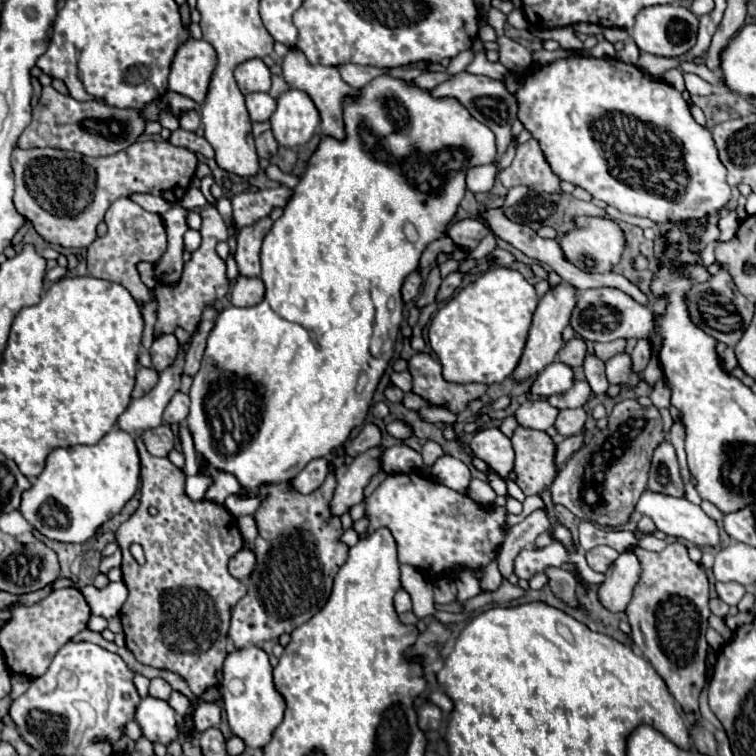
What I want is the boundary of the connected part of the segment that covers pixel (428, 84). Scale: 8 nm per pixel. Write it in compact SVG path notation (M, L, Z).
M421 73L419 77L413 79L413 85L419 85L419 89L433 89L435 85L447 81L447 73Z

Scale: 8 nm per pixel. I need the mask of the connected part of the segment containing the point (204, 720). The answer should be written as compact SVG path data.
M217 699L217 701L203 701L195 713L193 713L193 719L195 719L195 731L201 733L209 727L217 727L219 721L221 721L221 711L223 711L223 699Z

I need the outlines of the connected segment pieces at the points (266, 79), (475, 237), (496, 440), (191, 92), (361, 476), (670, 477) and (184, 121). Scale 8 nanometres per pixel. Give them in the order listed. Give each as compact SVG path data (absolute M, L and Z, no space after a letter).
M249 59L235 69L235 79L243 95L255 91L269 91L271 87L271 73L263 59Z
M461 219L461 221L453 223L453 225L449 225L447 231L445 231L445 235L447 235L449 239L453 239L453 243L455 243L457 247L467 247L467 249L471 249L471 251L481 243L481 239L483 239L487 233L489 233L487 225L483 225L483 223L477 221L477 219Z
M489 427L489 429L479 429L469 445L477 457L487 461L505 479L509 497L525 501L525 493L517 487L515 481L509 479L509 473L513 469L513 447L509 437L503 435L497 427Z
M187 39L175 53L169 75L169 89L203 105L203 97L207 97L207 85L211 83L211 73L215 73L215 65L215 49L207 41Z
M373 447L355 457L351 465L343 465L337 469L337 487L329 505L331 515L341 517L343 513L349 513L353 505L363 501L365 485L381 469L381 451L383 449Z
M663 441L653 453L649 471L649 489L655 493L667 493L669 497L685 497L675 449L669 441Z
M189 111L189 113L181 115L179 125L181 125L181 129L185 129L185 131L197 131L199 125L201 125L201 117L199 117L197 111Z

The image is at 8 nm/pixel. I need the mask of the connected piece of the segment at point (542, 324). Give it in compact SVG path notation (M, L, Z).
M559 283L557 287L551 287L541 297L541 301L537 305L537 311L533 313L533 325L531 325L531 331L529 331L529 339L527 339L523 357L521 357L521 361L519 361L519 365L513 373L517 381L523 381L527 377L533 377L533 375L541 373L549 363L553 363L557 359L557 353L563 347L561 333L569 325L569 317L571 317L571 311L573 311L575 303L577 303L577 295L575 295L575 287L571 283Z

